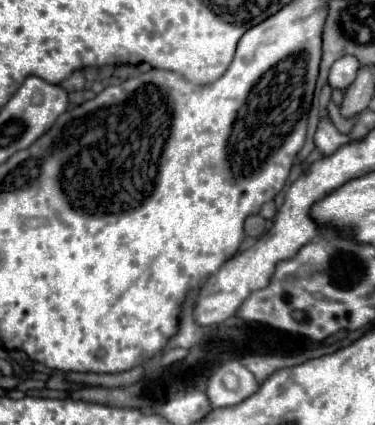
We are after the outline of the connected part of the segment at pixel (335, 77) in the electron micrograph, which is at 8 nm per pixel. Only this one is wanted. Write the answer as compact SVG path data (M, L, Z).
M343 56L339 58L333 66L331 66L331 72L329 72L329 86L331 88L347 88L355 76L357 76L357 70L359 70L359 60L355 56Z

